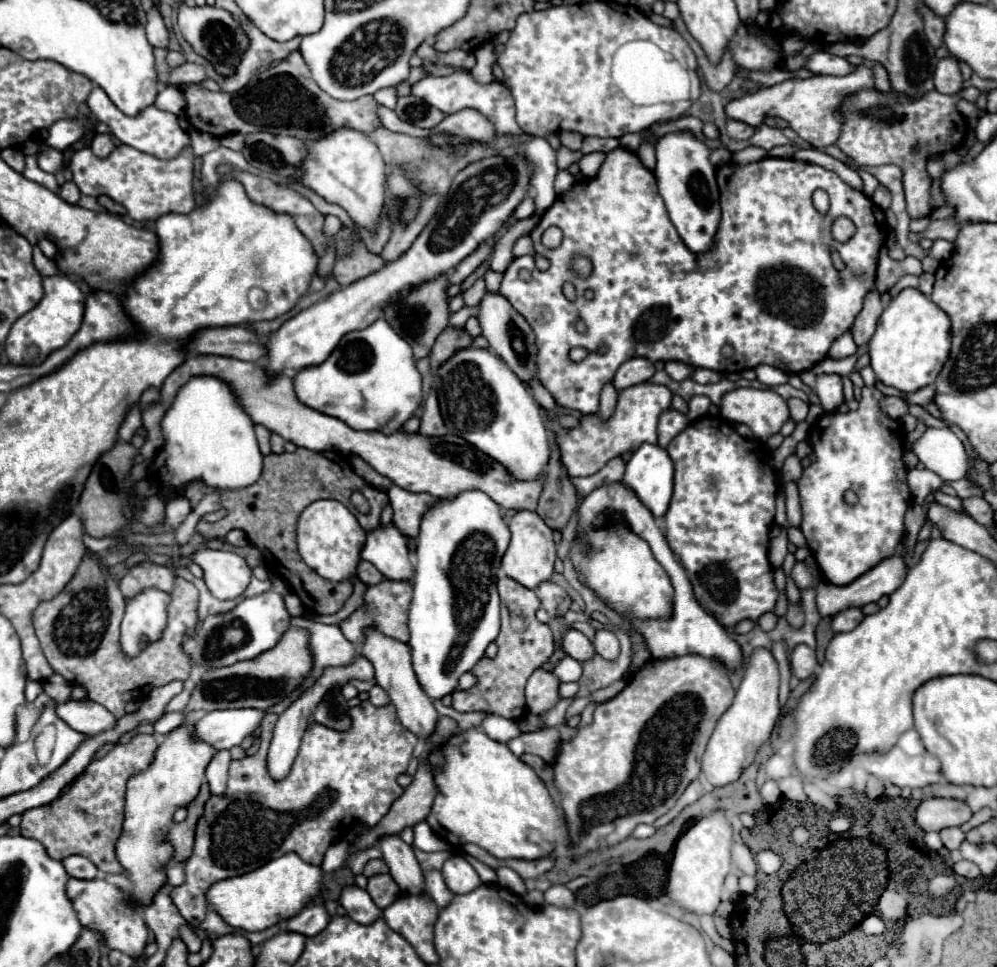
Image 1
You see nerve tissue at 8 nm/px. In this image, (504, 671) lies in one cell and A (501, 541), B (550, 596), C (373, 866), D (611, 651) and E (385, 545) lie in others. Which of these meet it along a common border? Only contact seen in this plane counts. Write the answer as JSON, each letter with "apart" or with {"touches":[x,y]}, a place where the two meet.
{"A":{"touches":[499,607]},"B":{"touches":[537,597]},"C":"apart","D":"apart","E":"apart"}

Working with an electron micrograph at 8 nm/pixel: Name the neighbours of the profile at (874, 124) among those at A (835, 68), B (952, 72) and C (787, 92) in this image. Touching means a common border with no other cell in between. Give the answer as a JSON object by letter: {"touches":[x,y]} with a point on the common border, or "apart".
{"A":"apart","B":{"touches":[947,94]},"C":{"touches":[840,104]}}

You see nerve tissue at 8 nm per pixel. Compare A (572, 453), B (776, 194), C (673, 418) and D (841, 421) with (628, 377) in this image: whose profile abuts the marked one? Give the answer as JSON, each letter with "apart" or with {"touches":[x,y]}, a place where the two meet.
{"A":{"touches":[632,385]},"B":{"touches":[628,359]},"C":"apart","D":"apart"}

